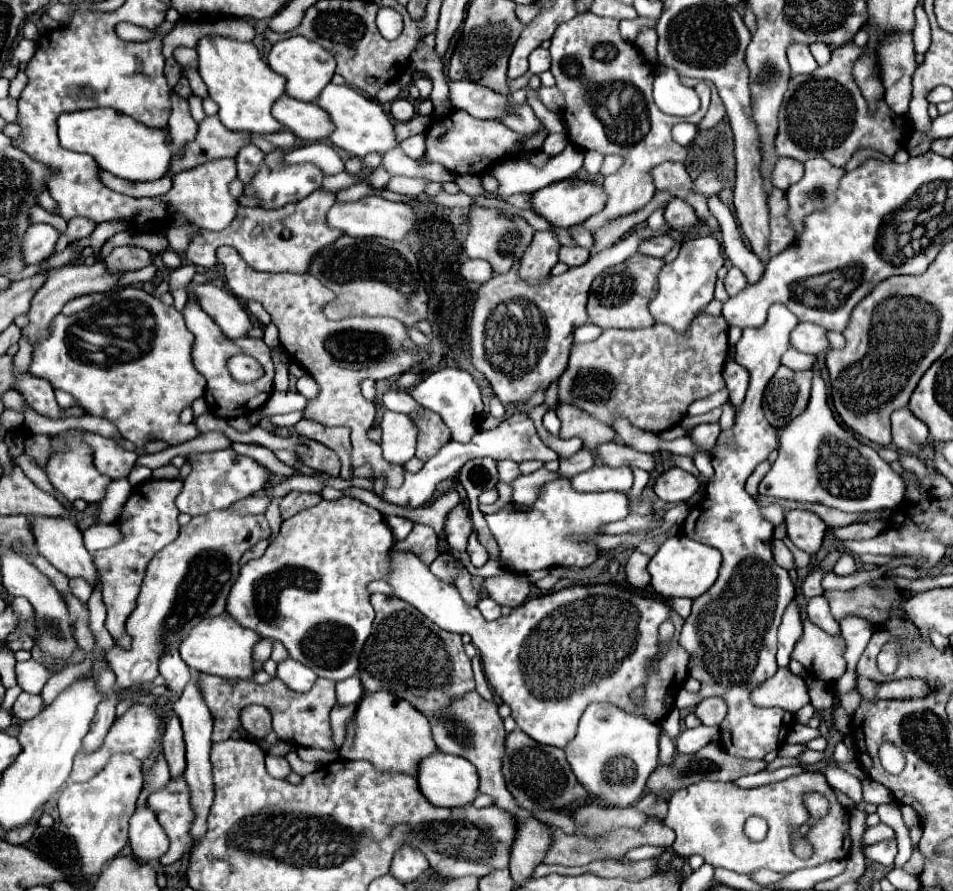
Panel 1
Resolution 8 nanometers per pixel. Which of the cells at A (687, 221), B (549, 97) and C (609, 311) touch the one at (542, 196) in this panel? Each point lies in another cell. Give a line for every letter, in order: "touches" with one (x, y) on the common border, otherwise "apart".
A: apart
B: apart
C: apart

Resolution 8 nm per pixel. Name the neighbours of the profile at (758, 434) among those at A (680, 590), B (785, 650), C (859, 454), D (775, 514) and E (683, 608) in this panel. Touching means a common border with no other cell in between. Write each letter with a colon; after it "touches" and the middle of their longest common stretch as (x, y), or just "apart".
A: touches (712, 547)
B: touches (777, 633)
C: touches (777, 439)
D: touches (765, 517)
E: touches (691, 609)

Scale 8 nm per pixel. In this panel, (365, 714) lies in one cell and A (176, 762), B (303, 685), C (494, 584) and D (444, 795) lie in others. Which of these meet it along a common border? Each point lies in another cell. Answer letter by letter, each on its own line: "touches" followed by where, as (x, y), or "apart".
A: apart
B: apart
C: apart
D: touches (421, 759)

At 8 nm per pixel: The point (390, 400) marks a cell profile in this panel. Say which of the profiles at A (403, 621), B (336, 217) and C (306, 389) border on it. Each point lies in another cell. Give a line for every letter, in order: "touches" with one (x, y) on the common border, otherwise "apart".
A: apart
B: apart
C: apart

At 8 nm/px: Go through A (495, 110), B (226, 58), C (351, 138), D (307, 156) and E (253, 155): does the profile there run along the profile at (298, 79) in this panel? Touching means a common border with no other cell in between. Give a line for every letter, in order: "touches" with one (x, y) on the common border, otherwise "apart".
A: apart
B: touches (280, 75)
C: touches (321, 91)
D: apart
E: apart

